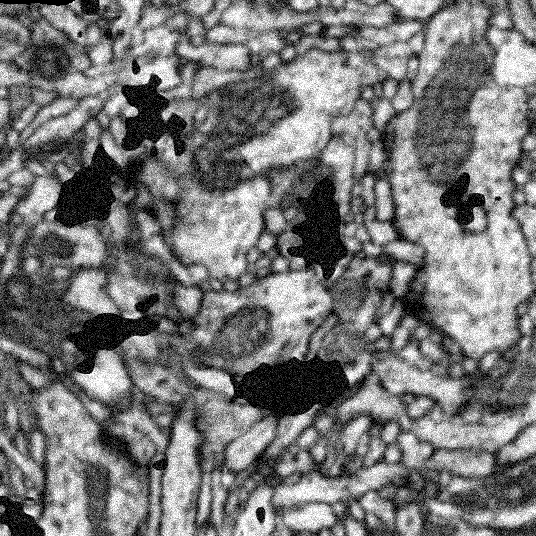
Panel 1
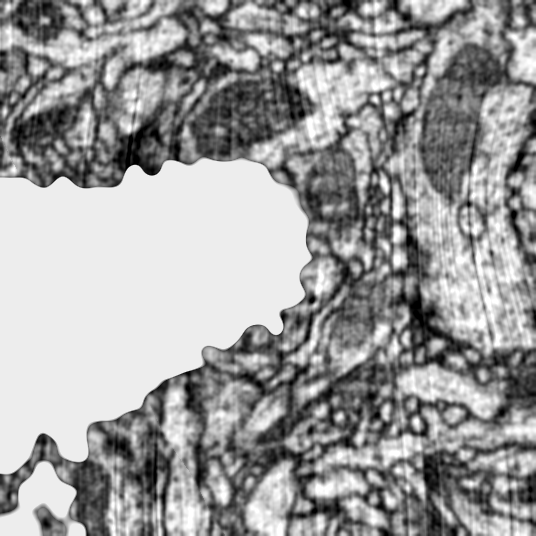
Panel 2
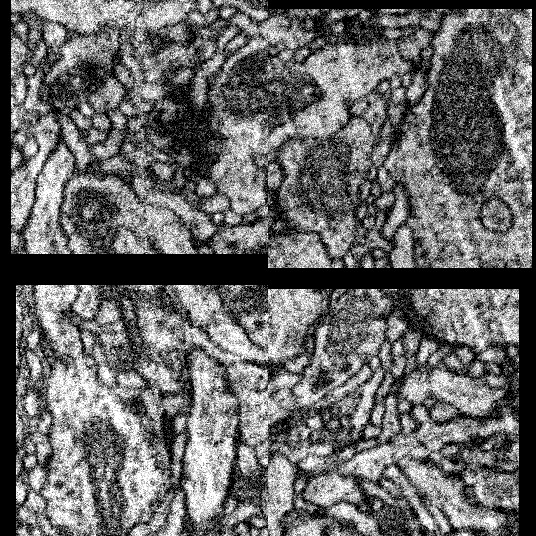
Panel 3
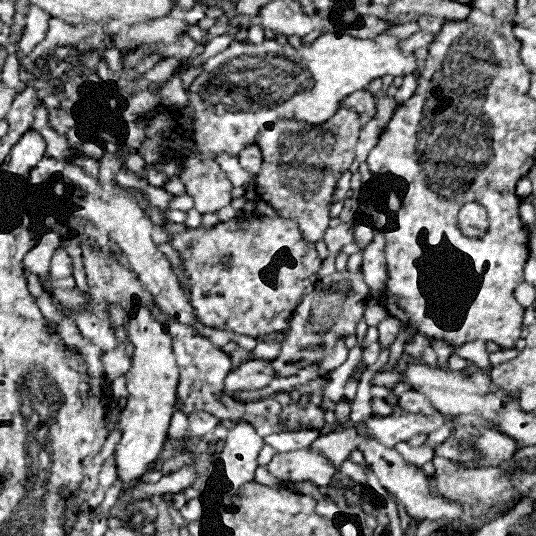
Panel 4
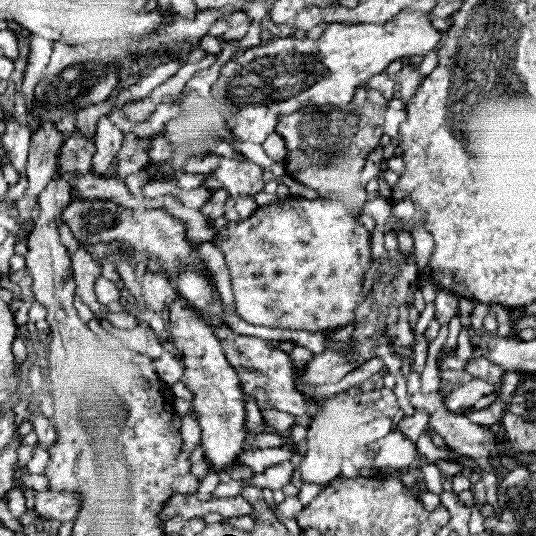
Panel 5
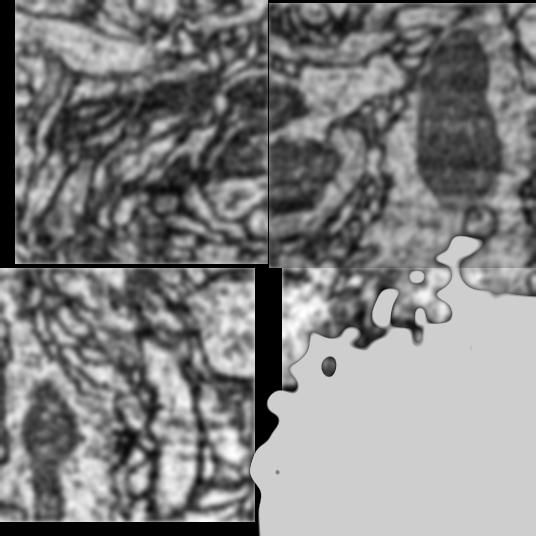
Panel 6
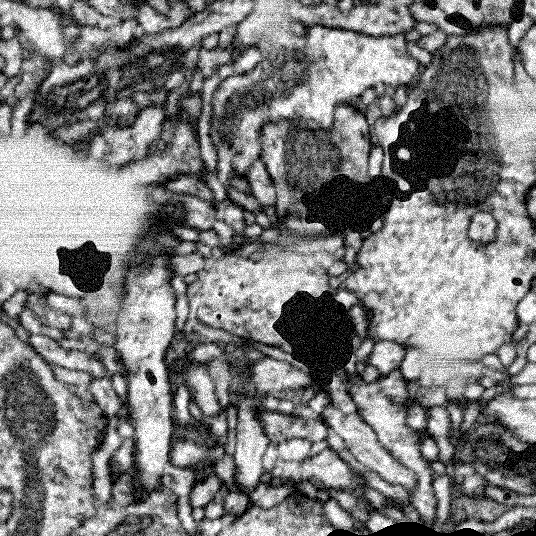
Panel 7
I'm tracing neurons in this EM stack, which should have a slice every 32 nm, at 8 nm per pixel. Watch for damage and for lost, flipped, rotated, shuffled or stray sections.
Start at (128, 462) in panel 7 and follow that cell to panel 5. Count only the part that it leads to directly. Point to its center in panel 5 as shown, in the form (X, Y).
(191, 429)

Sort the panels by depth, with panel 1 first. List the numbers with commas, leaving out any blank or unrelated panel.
1, 2, 3, 4, 5, 6, 7

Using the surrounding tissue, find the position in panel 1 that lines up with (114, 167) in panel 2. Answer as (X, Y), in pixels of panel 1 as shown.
(123, 187)

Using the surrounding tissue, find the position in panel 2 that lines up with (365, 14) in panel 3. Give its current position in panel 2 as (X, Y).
(350, 34)

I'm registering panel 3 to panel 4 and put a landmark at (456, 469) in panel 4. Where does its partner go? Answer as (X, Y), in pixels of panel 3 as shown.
(493, 475)

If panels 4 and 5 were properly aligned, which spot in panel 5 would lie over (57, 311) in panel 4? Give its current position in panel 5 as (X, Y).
(108, 333)

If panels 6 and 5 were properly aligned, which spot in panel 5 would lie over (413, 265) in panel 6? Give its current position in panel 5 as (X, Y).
(454, 223)

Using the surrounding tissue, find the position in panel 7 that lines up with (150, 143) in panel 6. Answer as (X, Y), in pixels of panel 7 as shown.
(139, 116)

